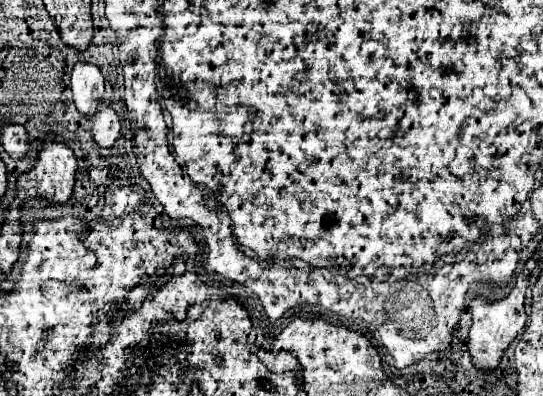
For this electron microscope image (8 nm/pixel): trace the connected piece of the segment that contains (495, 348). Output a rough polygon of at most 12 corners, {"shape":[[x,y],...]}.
{"shape":[[524,295],[470,303],[468,349],[494,369],[526,323]]}

